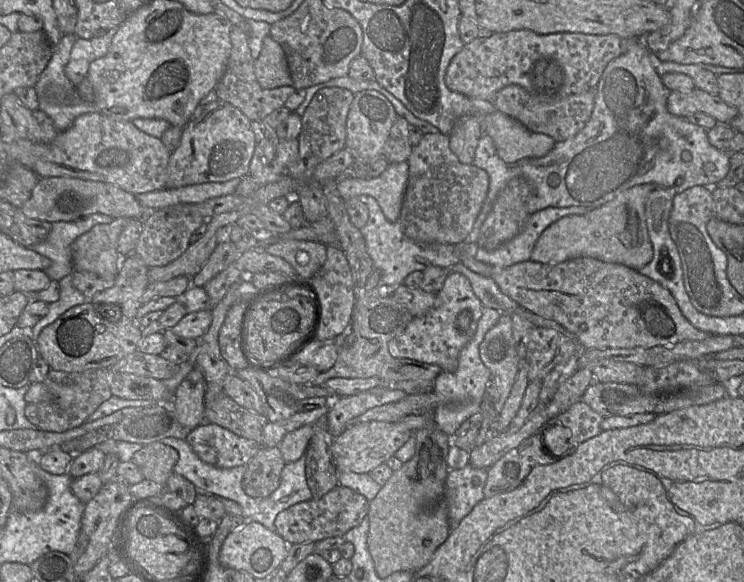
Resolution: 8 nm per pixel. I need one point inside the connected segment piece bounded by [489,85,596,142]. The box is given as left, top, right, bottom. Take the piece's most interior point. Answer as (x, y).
(561, 119)

